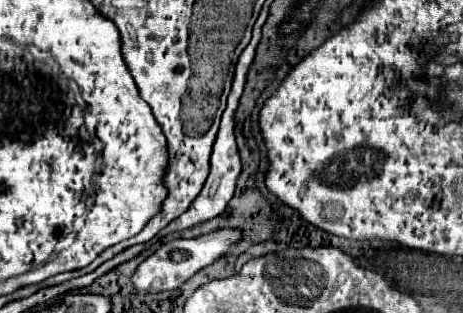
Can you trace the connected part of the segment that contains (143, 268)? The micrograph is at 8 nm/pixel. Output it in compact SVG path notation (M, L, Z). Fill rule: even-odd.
M218 230L212 234L204 234L192 240L172 240L168 244L162 244L152 256L148 256L130 276L132 286L138 292L148 292L148 294L156 294L156 292L168 292L168 290L176 290L180 284L184 284L194 272L198 272L200 268L210 266L214 260L218 260L220 256L224 256L230 246L234 242L238 242L242 238L240 230Z

